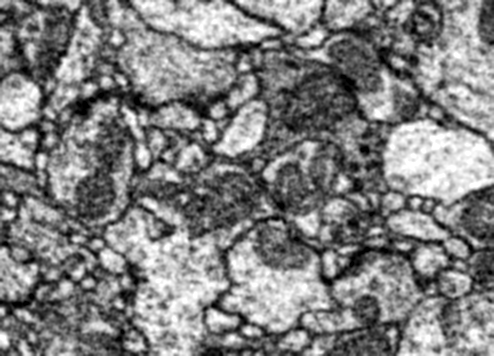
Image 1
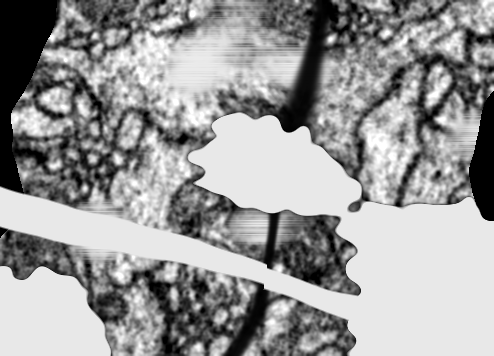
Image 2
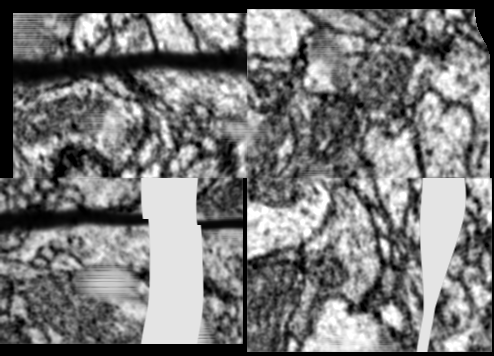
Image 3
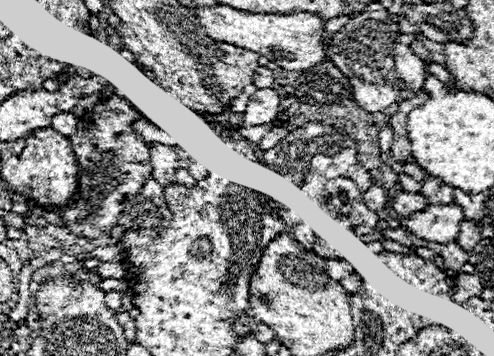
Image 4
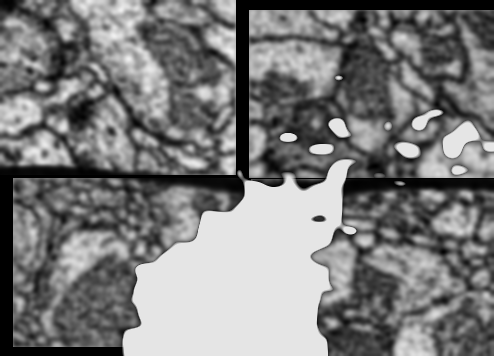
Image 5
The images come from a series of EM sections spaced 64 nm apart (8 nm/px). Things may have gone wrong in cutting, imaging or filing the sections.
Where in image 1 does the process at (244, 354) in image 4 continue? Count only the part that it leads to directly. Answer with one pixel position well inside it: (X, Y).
(217, 322)

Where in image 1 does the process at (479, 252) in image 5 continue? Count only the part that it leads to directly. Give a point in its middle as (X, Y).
(426, 259)

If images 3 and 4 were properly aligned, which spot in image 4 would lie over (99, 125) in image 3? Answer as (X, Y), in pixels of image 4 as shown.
(94, 149)

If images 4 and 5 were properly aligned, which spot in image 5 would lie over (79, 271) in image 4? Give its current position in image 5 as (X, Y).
(106, 225)

